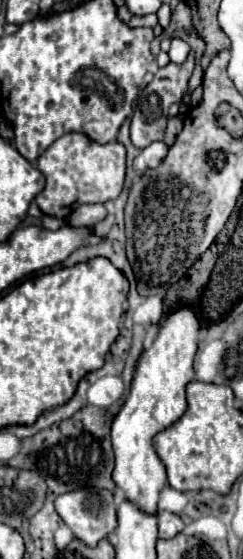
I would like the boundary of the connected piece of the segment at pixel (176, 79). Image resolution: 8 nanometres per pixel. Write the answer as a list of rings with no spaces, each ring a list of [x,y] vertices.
[[[190,50],[190,54],[188,54],[184,64],[170,62],[168,66],[158,68],[158,72],[154,74],[154,80],[142,90],[140,102],[138,102],[140,114],[134,114],[132,116],[132,124],[130,124],[130,138],[132,138],[132,144],[136,148],[146,148],[154,140],[162,140],[164,138],[166,120],[168,120],[168,108],[170,108],[170,104],[180,102],[182,96],[188,92],[188,80],[192,76],[192,68],[194,68],[194,52]]]

